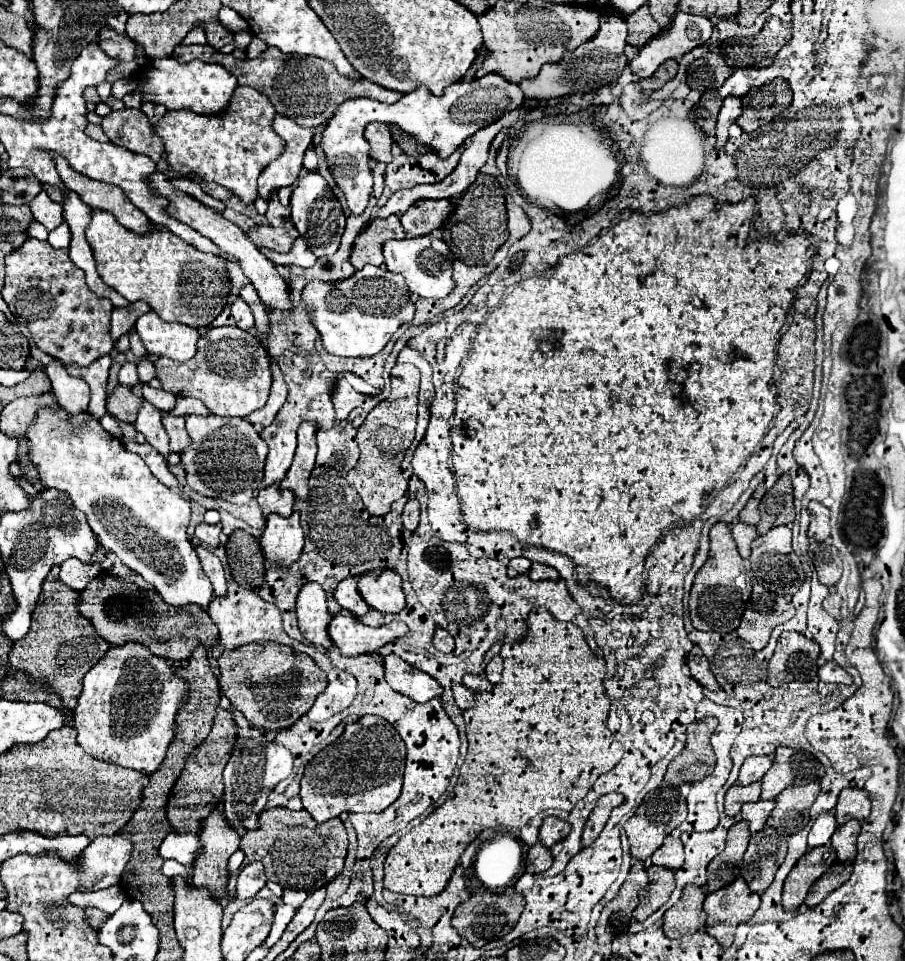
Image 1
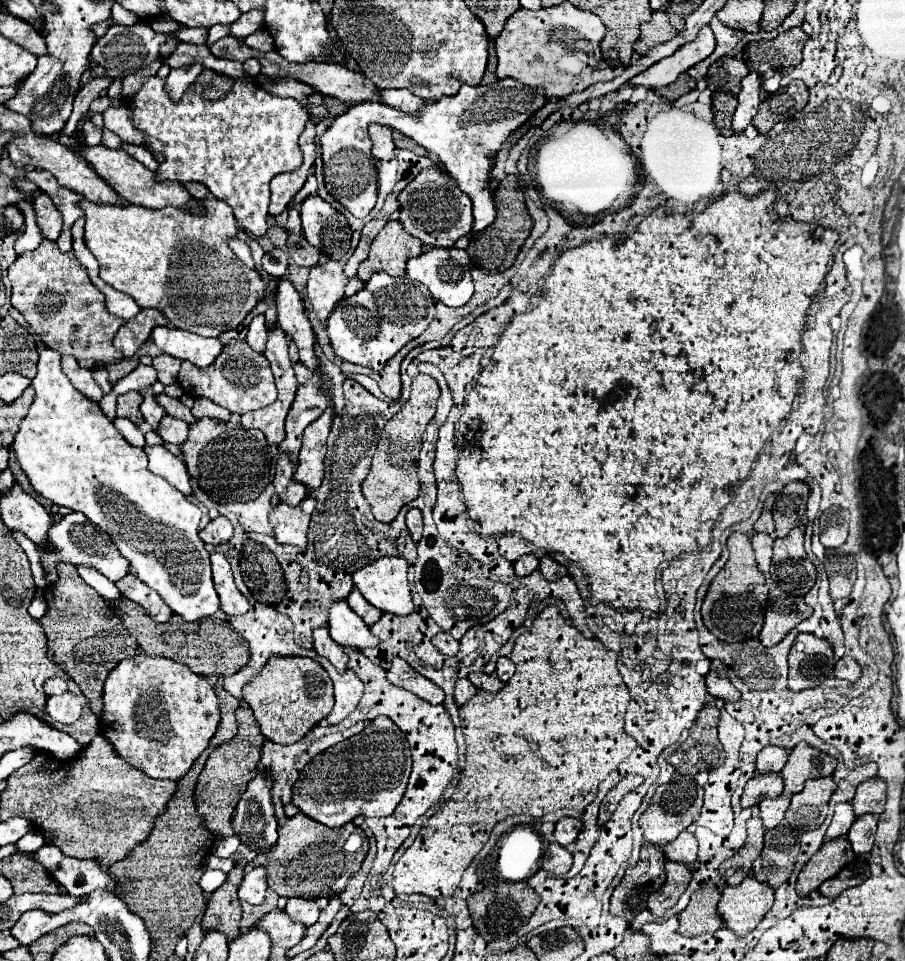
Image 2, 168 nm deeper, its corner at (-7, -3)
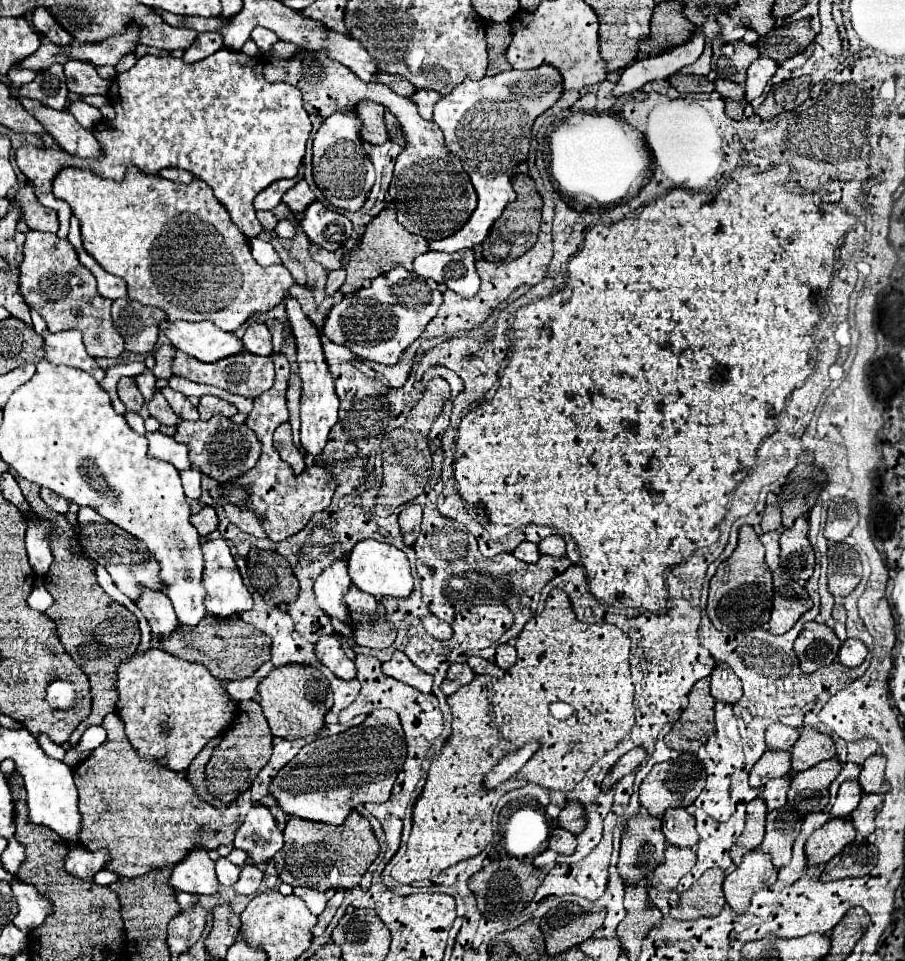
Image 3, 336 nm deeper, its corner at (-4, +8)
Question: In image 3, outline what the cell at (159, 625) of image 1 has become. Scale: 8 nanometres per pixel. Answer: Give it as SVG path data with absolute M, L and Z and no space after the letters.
M206 615L196 627L180 627L170 637L162 639L162 649L174 657L186 659L190 663L200 663L210 669L210 673L220 681L238 681L250 677L260 665L270 657L270 637L260 633L260 629L244 623L240 617L218 619Z

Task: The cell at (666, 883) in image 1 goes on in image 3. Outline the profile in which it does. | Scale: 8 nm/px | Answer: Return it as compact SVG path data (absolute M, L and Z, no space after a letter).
M668 845L664 851L664 863L656 867L654 871L654 879L652 879L652 887L656 887L658 891L672 891L678 881L694 867L696 863L696 853L688 847L674 847Z

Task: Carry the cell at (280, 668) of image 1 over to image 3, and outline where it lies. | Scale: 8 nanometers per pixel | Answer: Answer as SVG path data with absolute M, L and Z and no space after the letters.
M286 665L274 669L266 679L260 681L258 693L272 735L280 739L298 739L320 733L324 729L324 715L332 707L330 683L318 669L304 665Z

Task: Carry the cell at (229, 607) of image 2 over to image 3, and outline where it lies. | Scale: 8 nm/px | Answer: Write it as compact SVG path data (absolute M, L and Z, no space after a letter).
M226 539L204 541L202 543L202 553L204 553L204 589L206 589L204 607L206 607L206 613L212 615L212 617L228 619L232 615L238 615L238 613L244 613L244 611L252 609L252 605L254 605L252 595L248 593L246 585L242 583L240 571L236 567L236 561L230 553L230 547L228 547Z

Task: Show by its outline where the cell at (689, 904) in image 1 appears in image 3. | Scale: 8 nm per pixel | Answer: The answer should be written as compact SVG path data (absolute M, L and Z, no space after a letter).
M708 869L696 879L682 895L678 905L672 909L672 917L676 919L698 919L718 915L724 907L722 881L726 873L724 869Z

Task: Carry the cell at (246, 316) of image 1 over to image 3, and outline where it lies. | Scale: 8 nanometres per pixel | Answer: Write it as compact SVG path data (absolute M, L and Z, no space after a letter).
M254 323L252 327L248 327L242 341L244 341L246 349L254 355L262 355L262 357L272 355L272 337L264 323Z

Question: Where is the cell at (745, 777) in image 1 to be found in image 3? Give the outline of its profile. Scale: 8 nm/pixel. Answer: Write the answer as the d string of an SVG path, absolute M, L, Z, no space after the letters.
M780 721L772 723L768 729L766 729L766 743L768 743L768 749L782 749L782 751L790 751L792 745L798 741L800 737L800 731L794 729L794 727L788 727Z

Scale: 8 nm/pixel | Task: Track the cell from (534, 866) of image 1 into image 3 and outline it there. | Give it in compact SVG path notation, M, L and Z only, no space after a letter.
M556 827L550 835L550 849L562 853L562 855L572 855L574 849L576 849L576 835L572 835L570 831L562 829L562 827Z

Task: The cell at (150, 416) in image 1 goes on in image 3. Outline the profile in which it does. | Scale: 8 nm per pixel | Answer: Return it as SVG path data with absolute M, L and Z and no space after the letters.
M150 369L142 371L142 373L136 377L136 383L138 383L138 389L140 389L140 393L144 395L144 399L150 401L150 399L154 397L154 393L156 393L156 387L154 387L156 377L154 377L154 373L152 373Z

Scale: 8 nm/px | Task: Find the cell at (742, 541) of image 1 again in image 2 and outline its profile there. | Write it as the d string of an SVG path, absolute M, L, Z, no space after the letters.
M775 532L773 534L753 534L751 536L751 546L755 552L757 566L763 574L769 574L769 564L771 564L771 548L775 542Z

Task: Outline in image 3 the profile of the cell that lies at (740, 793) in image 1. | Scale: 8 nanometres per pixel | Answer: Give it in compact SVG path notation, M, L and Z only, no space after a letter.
M768 749L750 771L750 785L762 787L772 777L784 777L790 771L790 751Z

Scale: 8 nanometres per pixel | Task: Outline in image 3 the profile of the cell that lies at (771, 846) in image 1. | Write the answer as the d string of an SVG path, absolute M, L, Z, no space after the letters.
M790 805L768 811L766 815L766 835L762 841L762 851L772 855L772 863L776 867L784 867L790 863L792 843L800 833L802 815L794 811Z

